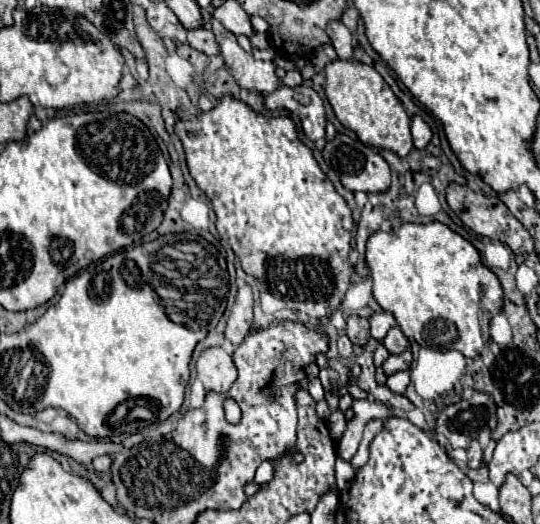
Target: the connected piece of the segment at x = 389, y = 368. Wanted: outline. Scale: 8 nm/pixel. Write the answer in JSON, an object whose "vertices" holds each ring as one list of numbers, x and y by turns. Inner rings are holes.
{"vertices":[[406,350,398,356,388,356,388,360,382,364,386,376,392,376,392,374,402,372,402,370,410,370,410,366,412,366,412,352,410,350]]}

